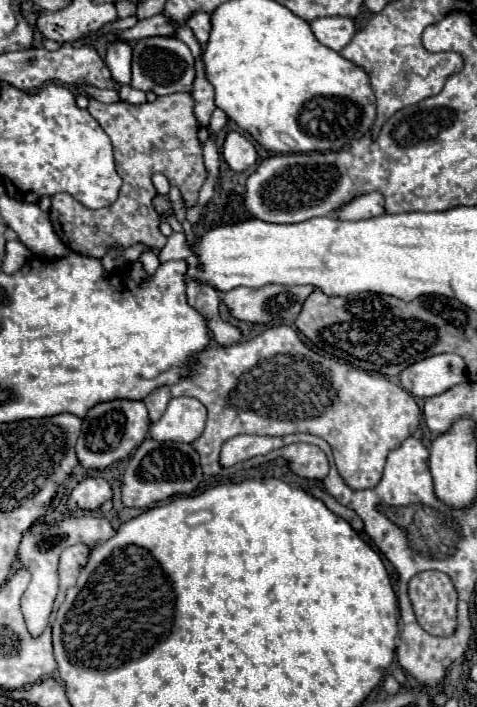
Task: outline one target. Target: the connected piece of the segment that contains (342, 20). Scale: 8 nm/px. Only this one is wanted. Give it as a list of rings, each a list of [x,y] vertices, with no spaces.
[[[345,16],[317,18],[311,22],[311,30],[315,38],[331,50],[341,50],[343,46],[347,46],[355,34],[353,20]]]

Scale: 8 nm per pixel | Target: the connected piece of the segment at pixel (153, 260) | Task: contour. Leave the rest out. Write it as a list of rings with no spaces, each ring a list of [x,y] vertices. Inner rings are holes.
[[[143,252],[143,254],[139,256],[139,262],[141,262],[147,278],[153,278],[153,272],[159,268],[159,258],[157,258],[157,254],[153,254],[153,252]]]

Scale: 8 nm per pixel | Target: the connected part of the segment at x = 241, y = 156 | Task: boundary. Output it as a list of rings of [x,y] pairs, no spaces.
[[[231,130],[223,142],[223,160],[233,172],[243,172],[257,162],[255,146],[241,132]]]

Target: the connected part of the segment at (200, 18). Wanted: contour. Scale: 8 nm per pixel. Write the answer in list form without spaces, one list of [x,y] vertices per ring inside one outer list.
[[[195,12],[187,18],[185,24],[187,24],[187,28],[191,28],[191,32],[199,40],[199,44],[205,46],[207,38],[209,38],[209,14],[207,12]]]

